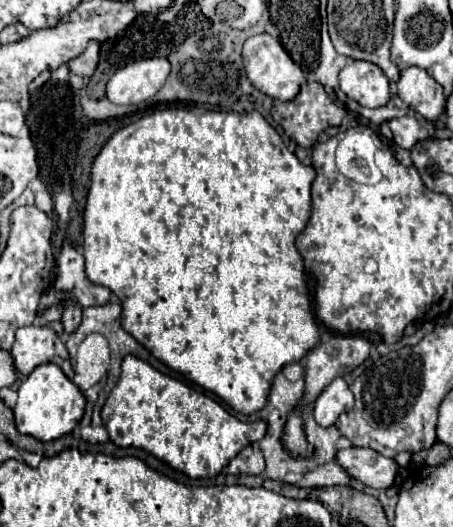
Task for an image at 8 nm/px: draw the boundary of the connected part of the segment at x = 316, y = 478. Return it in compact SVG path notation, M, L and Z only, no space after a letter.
M328 462L322 466L316 466L312 470L308 470L298 482L296 486L300 488L326 488L326 486L344 486L350 484L352 478L348 478L348 474L344 474L344 470L340 470L340 466L336 466L336 462Z

